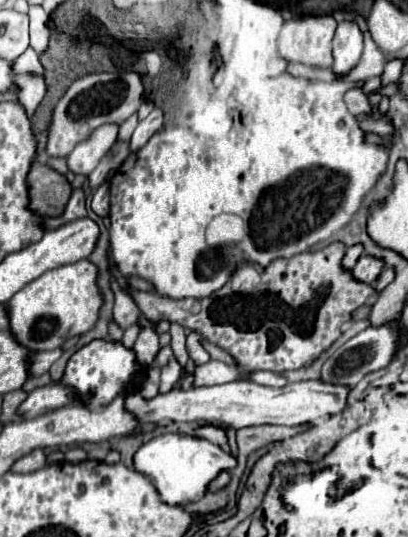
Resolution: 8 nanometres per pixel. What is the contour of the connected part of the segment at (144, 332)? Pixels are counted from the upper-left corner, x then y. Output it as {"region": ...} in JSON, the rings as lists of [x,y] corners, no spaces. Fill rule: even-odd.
{"region":[[[151,326],[141,328],[139,338],[135,342],[135,354],[137,354],[139,364],[143,364],[143,366],[151,364],[155,354],[157,354],[157,350],[159,350],[159,336],[157,336],[157,332]]]}

